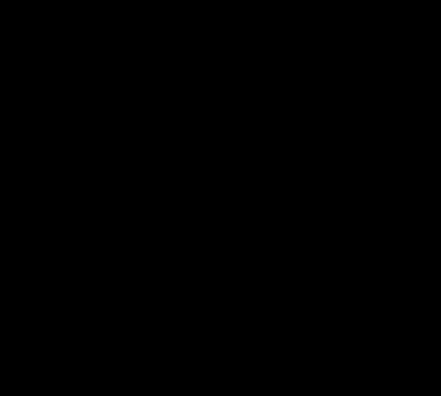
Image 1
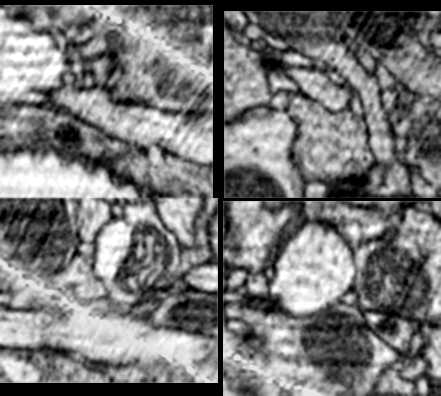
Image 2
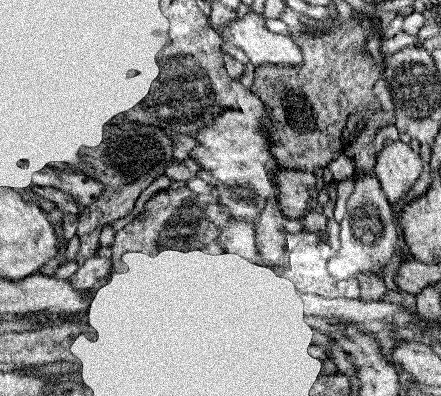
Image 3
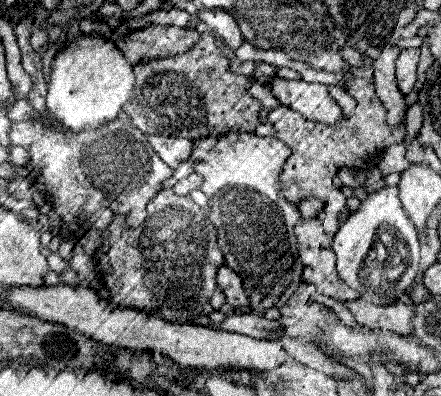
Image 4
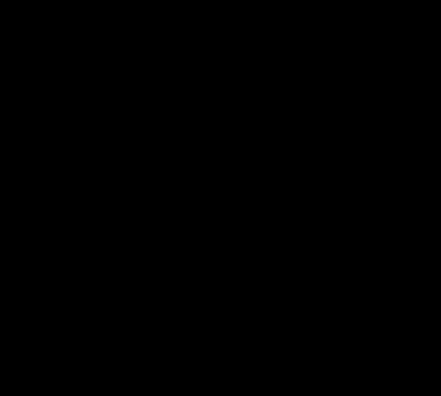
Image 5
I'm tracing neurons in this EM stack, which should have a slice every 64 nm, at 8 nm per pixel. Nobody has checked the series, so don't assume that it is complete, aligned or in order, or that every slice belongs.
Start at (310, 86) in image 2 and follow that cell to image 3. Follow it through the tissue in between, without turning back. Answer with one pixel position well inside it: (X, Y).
(252, 35)

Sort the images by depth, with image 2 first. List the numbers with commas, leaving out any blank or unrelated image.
2, 4, 3

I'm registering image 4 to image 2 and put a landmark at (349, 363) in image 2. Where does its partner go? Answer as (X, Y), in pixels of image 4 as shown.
(127, 182)

